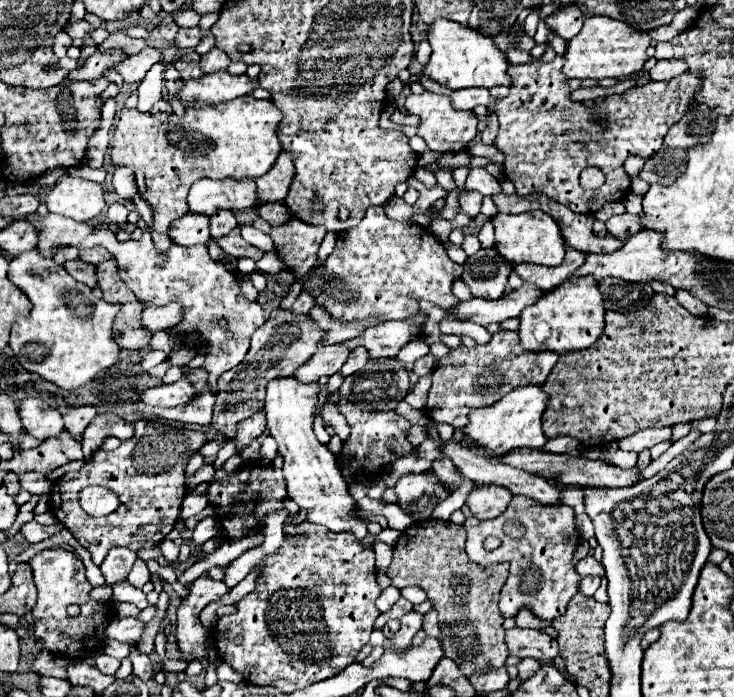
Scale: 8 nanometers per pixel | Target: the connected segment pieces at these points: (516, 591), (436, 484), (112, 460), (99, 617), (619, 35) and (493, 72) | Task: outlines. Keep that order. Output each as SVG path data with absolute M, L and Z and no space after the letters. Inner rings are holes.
M514 496L508 508L496 520L466 518L464 528L468 534L466 554L472 562L476 562L482 568L500 562L510 564L510 576L500 590L500 612L504 618L516 616L520 608L528 608L540 620L554 620L556 616L564 614L570 598L578 592L582 580L582 576L572 566L572 556L578 546L572 508L564 504L544 506L526 496ZM508 520L518 520L526 528L526 534L520 538L520 542L512 542L508 536L504 536L502 526ZM488 536L498 536L502 540L500 548L492 552L484 550L482 542Z
M424 470L418 474L406 474L396 482L394 488L398 496L400 508L410 514L416 522L428 520L438 502L448 498L448 490L432 470Z
M136 420L134 436L130 440L124 440L112 452L96 450L94 456L88 462L84 462L84 466L78 472L68 472L62 478L58 478L58 482L54 482L52 494L50 494L50 512L58 518L60 524L64 524L72 532L72 536L78 540L78 544L84 546L92 554L92 562L96 566L102 564L102 560L106 558L106 554L112 546L126 546L132 550L156 546L168 536L168 532L174 528L174 524L178 520L180 504L186 496L184 470L186 470L192 454L196 454L204 444L206 444L206 432L202 432L202 430L172 428L172 426L166 426L160 422ZM84 486L108 486L108 490L112 490L120 500L118 510L114 510L112 514L108 514L104 518L88 516L80 508L80 502L78 502L78 490L82 490Z
M48 548L38 552L30 560L30 566L34 572L34 584L38 588L38 602L32 608L34 636L44 642L44 650L64 654L68 658L84 658L100 648L104 642L104 630L114 610L110 606L102 606L88 596L92 584L84 574L82 560L70 550ZM70 604L76 604L80 608L78 616L70 616L66 612Z
M592 16L584 20L584 28L568 42L566 62L562 72L568 78L620 78L644 68L648 60L650 36L640 30L632 30L628 24L620 24L620 20L608 20L608 16Z
M434 20L428 28L428 42L432 46L430 60L422 66L422 74L452 90L460 88L492 88L496 84L510 86L508 64L504 54L494 46L490 36L484 36L478 28L456 24L452 20Z

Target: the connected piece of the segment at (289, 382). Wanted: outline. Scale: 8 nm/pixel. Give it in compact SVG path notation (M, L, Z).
M280 376L280 380L270 380L268 388L266 388L266 402L264 402L266 416L268 416L266 428L276 438L278 452L284 458L284 478L286 478L286 484L288 484L288 496L302 510L306 510L306 522L322 524L322 526L330 528L332 532L350 532L358 540L364 540L370 534L368 532L368 520L358 514L358 504L350 494L348 482L344 480L342 472L338 470L336 456L328 450L328 446L318 442L318 438L314 434L314 428L312 428L314 426L314 412L318 408L318 394L320 394L318 382L300 384L294 376Z

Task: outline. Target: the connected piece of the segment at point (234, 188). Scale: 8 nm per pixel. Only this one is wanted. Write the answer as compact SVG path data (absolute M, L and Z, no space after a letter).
M198 180L188 194L188 208L194 214L212 216L218 210L242 212L258 204L256 182L244 180Z

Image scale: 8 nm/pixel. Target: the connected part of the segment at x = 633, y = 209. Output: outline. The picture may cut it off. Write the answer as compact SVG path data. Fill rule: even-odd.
M626 194L623 202L626 208L626 212L631 214L639 214L642 212L642 198L634 194Z

